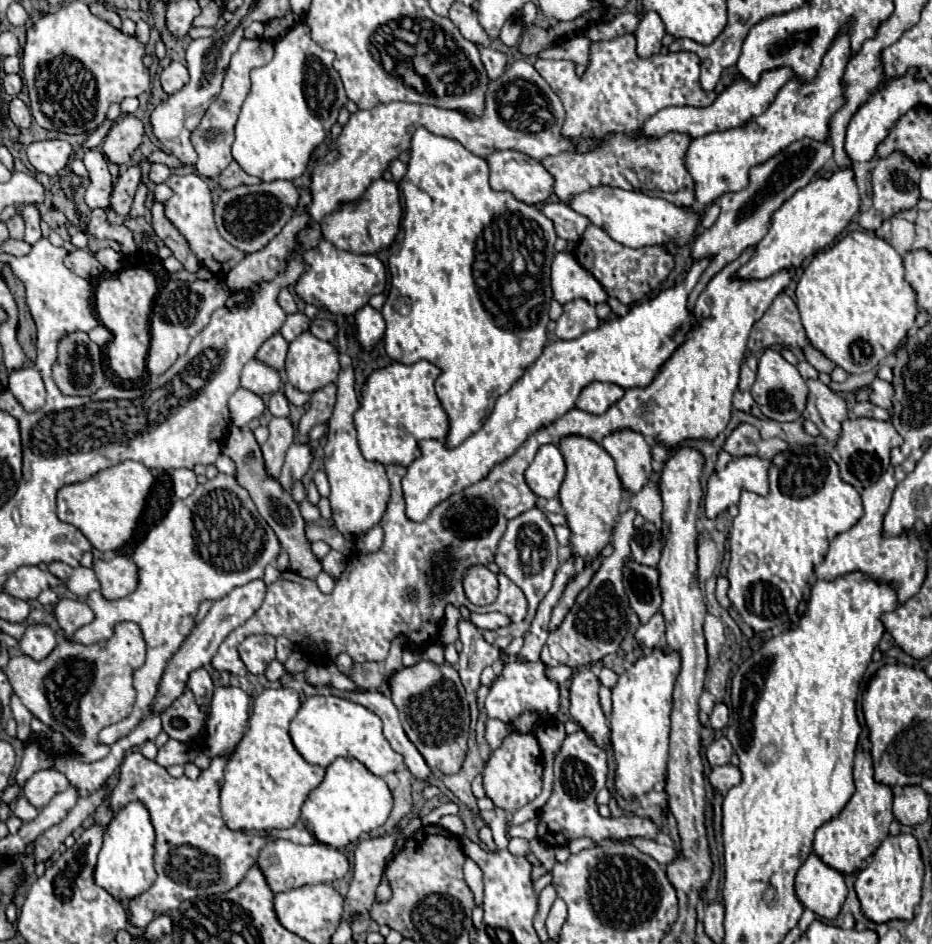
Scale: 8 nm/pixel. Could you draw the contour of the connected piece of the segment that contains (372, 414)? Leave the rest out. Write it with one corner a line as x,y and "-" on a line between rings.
393,362
385,368
375,370
363,382
359,408
355,412
355,428
361,452
367,460
381,462
383,466
409,466
419,456
419,440
445,438
449,422
433,388
437,376
439,368
429,362
417,362
411,366

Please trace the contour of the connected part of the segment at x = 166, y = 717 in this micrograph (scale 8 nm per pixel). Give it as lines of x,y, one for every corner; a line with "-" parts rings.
185,688
185,694
181,694
181,698
177,698
177,702
173,702
173,706
161,714
161,720
163,730
169,734
169,738
181,742
191,740
195,734
201,734
207,724
207,716
195,704
189,688

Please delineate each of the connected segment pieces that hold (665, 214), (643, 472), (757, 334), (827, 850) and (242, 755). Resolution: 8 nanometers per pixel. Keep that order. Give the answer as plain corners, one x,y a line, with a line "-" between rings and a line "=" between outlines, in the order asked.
597,186
571,198
571,210
585,216
593,226
605,230
615,242
629,248
643,248
653,244
667,244
675,240
679,246
693,240
699,226
697,212
691,208
677,208
671,202
649,196
639,190
621,190
613,186
=
617,430
601,440
601,446
611,454
623,488
639,492
651,476
651,446
641,432
=
781,292
781,294
771,302
771,306
765,310
765,314
753,324
753,330
751,330
751,338
749,338
747,348
761,352
761,350
765,350
765,348
769,348
769,346
775,346
775,344
779,344
779,346
783,346
783,348
789,348
789,350
791,350
791,348
801,348
803,354
805,354
805,358
807,358
807,362
809,362
817,372
827,372
827,374
831,374
831,370
835,368
835,362
829,362
829,358
825,358
825,356
821,354
821,350
813,348
813,344
809,342
807,334
805,334
805,328
803,328
803,324
801,324
801,320
799,320
797,306
795,306
793,298
787,296
785,292
=
867,750
857,752
853,776
855,776
855,794
835,818
831,818
829,822
817,828
813,842
813,852
821,856
825,864
837,868
843,874
851,874
859,870
871,858
871,854
889,836
889,824
893,822
893,812
891,812
893,792
889,786
875,782
873,762
=
291,688
265,690
255,698
247,732
227,758
221,786
221,812
231,830
283,830
299,820
307,794
323,780
325,770
311,766
289,738
289,722
301,706

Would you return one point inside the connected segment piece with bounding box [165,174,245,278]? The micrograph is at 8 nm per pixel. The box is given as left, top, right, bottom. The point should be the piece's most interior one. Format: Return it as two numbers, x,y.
190,208

